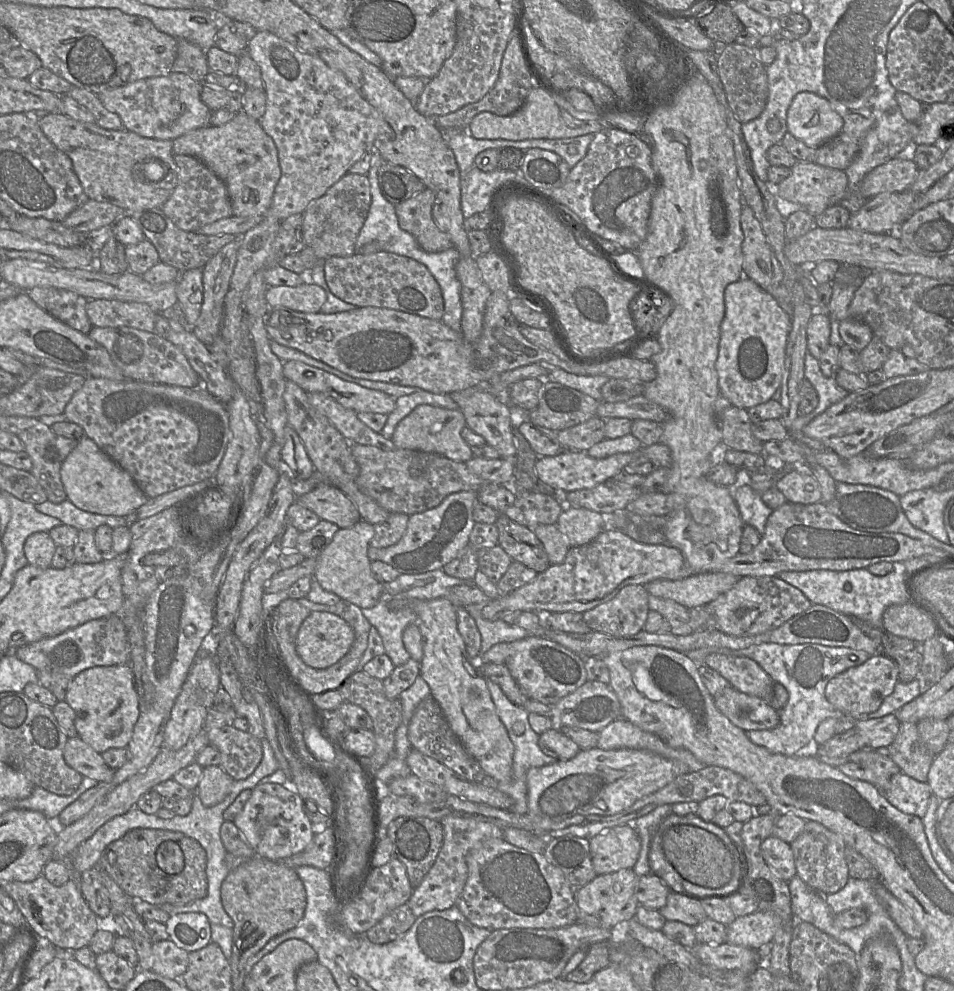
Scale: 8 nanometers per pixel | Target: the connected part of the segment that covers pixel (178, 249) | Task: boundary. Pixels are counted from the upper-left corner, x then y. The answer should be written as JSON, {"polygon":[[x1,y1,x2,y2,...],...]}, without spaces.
{"polygon":[[151,208,130,212,146,239,151,241,158,251,160,262,173,266,180,272,190,269,202,269,225,245,237,239,232,234,204,235,187,232,178,228,161,208]]}

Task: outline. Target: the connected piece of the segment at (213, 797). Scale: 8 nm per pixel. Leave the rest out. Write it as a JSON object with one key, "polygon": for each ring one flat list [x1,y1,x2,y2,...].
{"polygon":[[206,766,196,789,202,803,212,807,221,803,230,793,234,779,220,766]]}

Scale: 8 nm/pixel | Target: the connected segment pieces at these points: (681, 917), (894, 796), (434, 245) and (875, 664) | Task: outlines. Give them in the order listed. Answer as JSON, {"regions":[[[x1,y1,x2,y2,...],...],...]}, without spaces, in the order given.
{"regions":[[[674,891,669,892,666,904,658,911,667,921,679,921,691,927,707,919,701,899]],[[899,772,892,776,888,790,882,791,882,794,898,810,922,819,927,812,932,790,928,783]],[[425,188,395,206,400,228,414,236,419,246,428,253,442,252,453,247,448,235,438,228,432,217,435,198,434,191]],[[874,654,863,664,833,677,825,687,825,698,838,716,860,719,875,712,898,682,897,664,883,654]]]}

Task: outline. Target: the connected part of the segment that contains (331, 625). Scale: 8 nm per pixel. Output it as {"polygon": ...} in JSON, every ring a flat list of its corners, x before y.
{"polygon":[[312,612,296,638,296,652,315,669,326,669,343,658,354,643,354,631,341,617,329,612]]}

